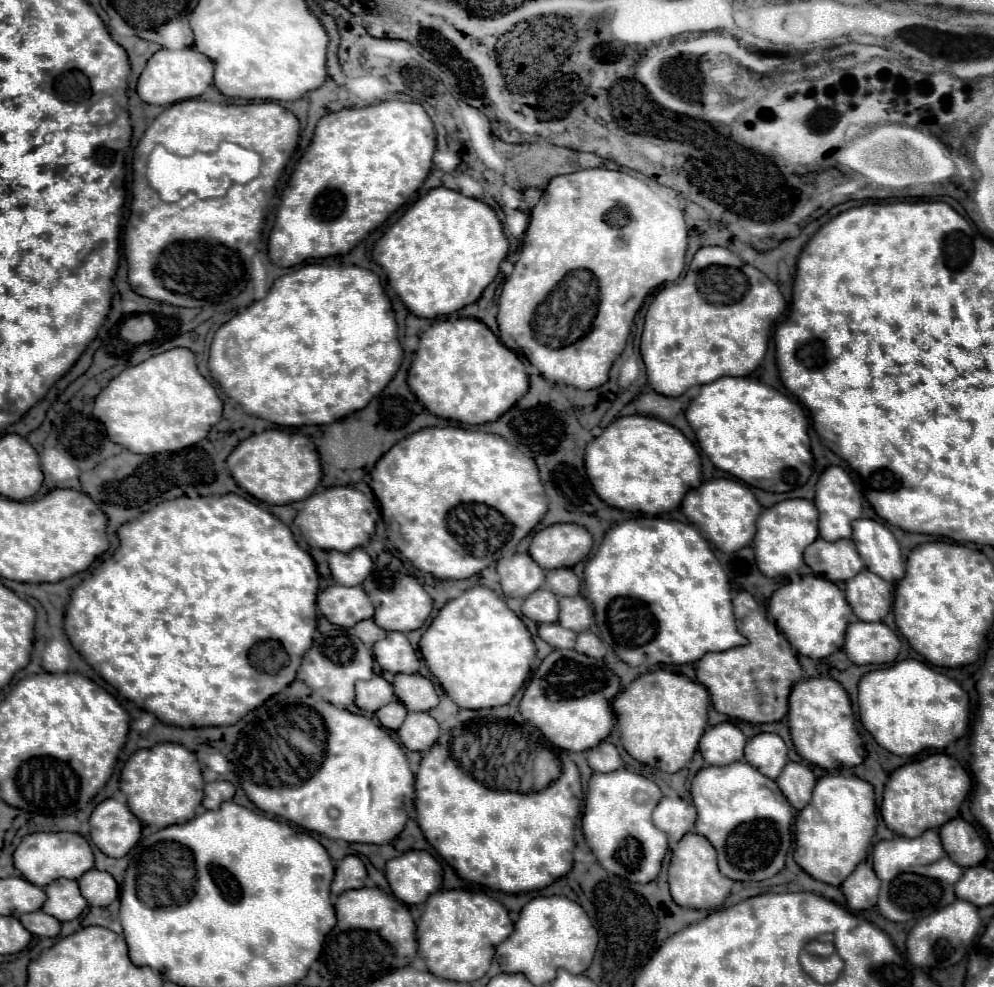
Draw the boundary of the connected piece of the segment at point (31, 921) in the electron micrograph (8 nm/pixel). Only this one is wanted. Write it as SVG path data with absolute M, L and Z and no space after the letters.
M43 911L25 913L19 917L19 921L25 925L25 929L37 937L57 937L61 931L61 921L55 917L49 917Z

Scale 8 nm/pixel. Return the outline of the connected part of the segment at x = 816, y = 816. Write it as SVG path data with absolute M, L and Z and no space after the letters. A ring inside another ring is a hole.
M825 775L817 781L811 803L799 811L795 821L795 861L817 881L839 887L841 881L867 857L869 839L877 827L873 787L849 775Z

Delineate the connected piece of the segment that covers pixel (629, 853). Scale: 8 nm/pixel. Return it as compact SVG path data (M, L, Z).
M627 769L591 775L581 827L587 847L605 871L633 883L649 883L661 873L667 835L651 821L651 813L661 797L661 789L653 781Z

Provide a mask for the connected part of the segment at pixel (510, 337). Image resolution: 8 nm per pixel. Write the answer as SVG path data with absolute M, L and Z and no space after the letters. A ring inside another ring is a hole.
M583 169L559 175L551 179L543 197L531 211L521 257L499 295L497 321L501 341L505 345L513 341L529 363L553 383L565 383L577 389L601 387L609 379L613 361L627 343L633 317L641 309L647 293L667 281L679 279L685 267L685 251L687 225L683 211L665 203L645 181L611 169ZM593 277L599 283L597 295L593 293Z

